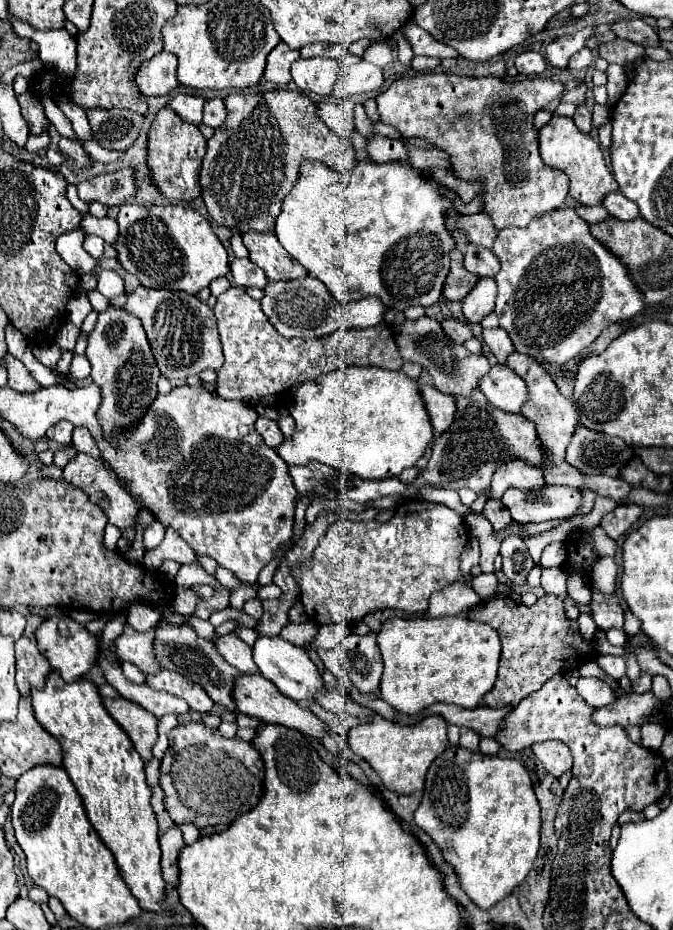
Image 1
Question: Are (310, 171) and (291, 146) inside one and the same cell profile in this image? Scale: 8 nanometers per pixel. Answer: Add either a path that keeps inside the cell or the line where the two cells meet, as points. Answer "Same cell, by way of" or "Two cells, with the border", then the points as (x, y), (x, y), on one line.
Two cells, with the border (279, 216), (283, 200), (291, 192), (295, 182), (299, 179), (303, 162), (316, 160), (337, 172), (347, 173), (355, 169), (358, 161)

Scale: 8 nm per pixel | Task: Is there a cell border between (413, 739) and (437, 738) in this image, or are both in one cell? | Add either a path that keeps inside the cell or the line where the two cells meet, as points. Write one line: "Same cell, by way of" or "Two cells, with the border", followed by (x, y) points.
Same cell, by way of (425, 734)

